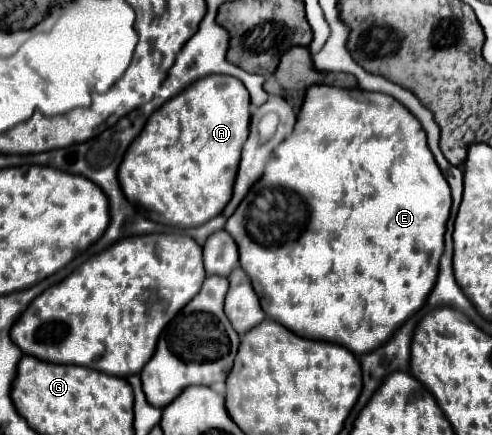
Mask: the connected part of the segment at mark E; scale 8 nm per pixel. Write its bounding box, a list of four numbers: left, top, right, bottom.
[225,85,451,355]

